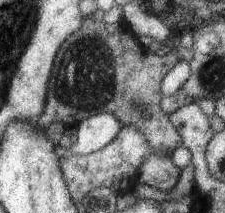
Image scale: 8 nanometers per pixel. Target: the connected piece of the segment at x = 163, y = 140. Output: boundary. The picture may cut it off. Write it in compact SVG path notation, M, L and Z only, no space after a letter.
M85 16L80 28L70 33L60 45L60 51L55 56L54 66L48 79L46 103L44 103L41 115L33 122L34 127L45 130L51 123L60 122L67 128L72 128L77 127L84 119L100 114L102 111L113 114L122 125L132 125L134 129L138 129L138 133L144 136L150 149L154 149L140 164L138 181L154 187L157 189L156 192L159 190L167 196L170 190L174 190L174 185L180 175L180 169L171 161L171 153L176 147L182 146L182 141L174 125L170 123L168 109L163 107L160 81L180 61L176 48L171 49L162 57L149 52L139 44L136 35L125 21L108 24L103 23L102 20L92 21L90 16Z

